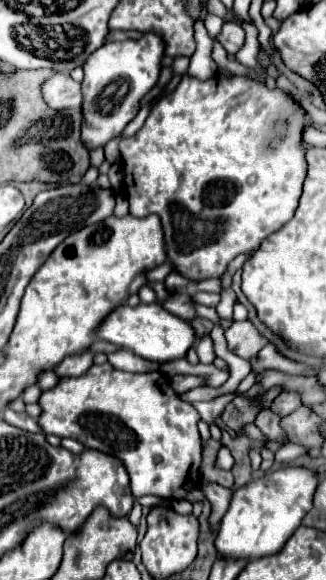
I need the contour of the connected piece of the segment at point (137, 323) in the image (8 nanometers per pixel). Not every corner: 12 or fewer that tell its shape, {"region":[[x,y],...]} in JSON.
{"region":[[156,302],[120,306],[96,336],[160,364],[186,358],[190,322]]}

